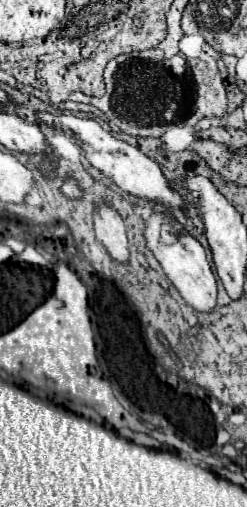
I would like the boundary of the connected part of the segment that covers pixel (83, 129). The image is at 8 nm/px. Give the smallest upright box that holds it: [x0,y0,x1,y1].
[40,114,182,208]

